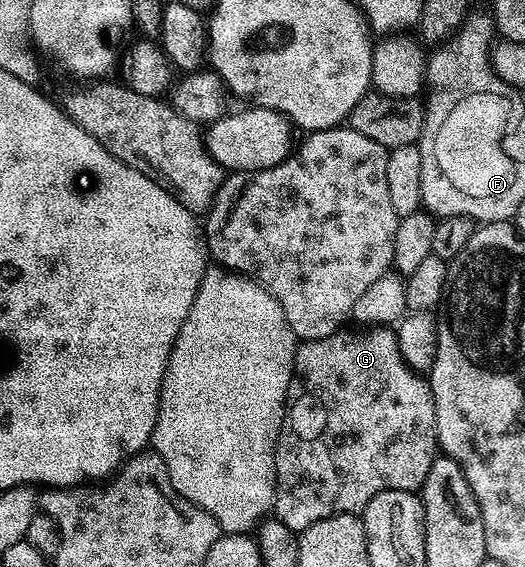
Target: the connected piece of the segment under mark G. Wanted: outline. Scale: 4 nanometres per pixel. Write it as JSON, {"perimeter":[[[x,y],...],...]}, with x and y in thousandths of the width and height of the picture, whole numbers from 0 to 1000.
{"perimeter":[[[722,577],[701,582],[701,591],[653,591],[640,587],[617,598],[589,598],[571,603],[562,614],[562,658],[554,672],[552,704],[547,713],[547,734],[539,739],[539,755],[531,765],[531,783],[524,794],[524,891],[522,914],[564,940],[589,933],[604,919],[636,908],[684,908],[718,869],[728,866],[796,868],[806,857],[817,827],[832,808],[832,776],[829,771],[829,709],[819,674],[800,656],[789,654],[766,633],[758,614],[758,594],[745,580]]]}

